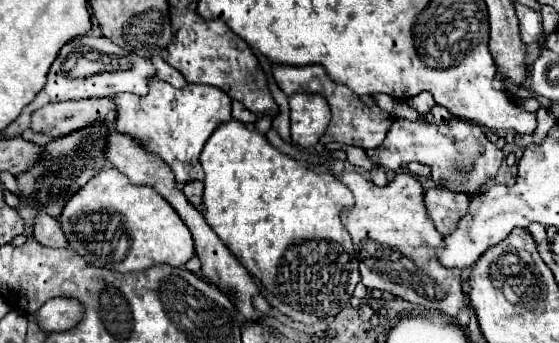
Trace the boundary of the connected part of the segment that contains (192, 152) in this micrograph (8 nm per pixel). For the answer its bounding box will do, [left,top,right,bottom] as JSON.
[114,78,232,184]

